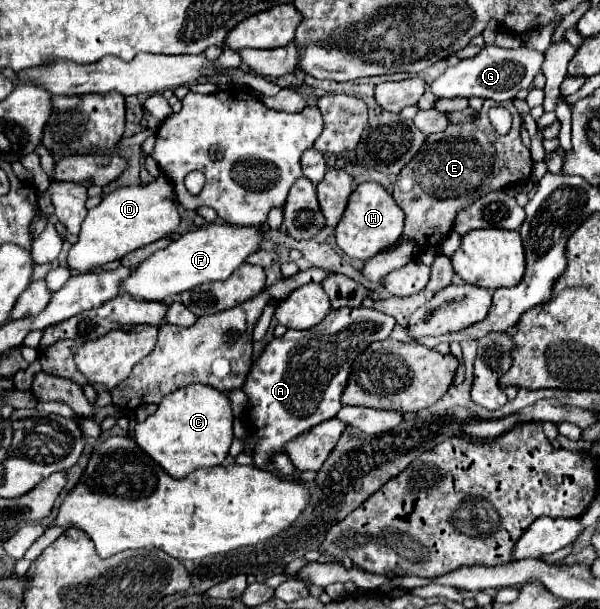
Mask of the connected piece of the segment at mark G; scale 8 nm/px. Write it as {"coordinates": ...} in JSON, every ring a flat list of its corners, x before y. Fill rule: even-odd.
{"coordinates":[[491,19,483,32,483,37,485,38,485,31,487,31,488,46,478,52,474,58,466,58,466,60,460,60,456,66,448,66,448,70,434,80,434,84,430,86,430,92,434,92,438,98,454,98,454,96,464,96,464,98,470,98,470,96,478,96,478,98,492,98,494,102,504,102,504,100,512,100,522,88,530,88,534,76,540,72,540,66,544,62,544,54,536,48,530,48,530,46,518,46,514,50,506,50,506,48,498,48,493,44,493,29,497,28,497,23,494,19]]}

